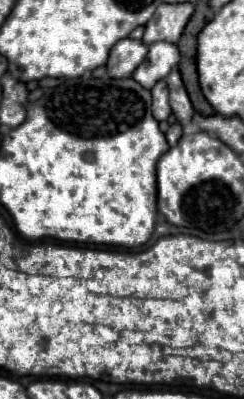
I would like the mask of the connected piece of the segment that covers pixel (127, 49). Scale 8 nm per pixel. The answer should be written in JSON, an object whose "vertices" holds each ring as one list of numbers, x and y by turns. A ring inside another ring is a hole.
{"vertices":[[123,39,115,43,105,65,109,77,111,79,129,77,135,71,135,67,145,59,145,55,147,55,147,45,143,45,141,41]]}

